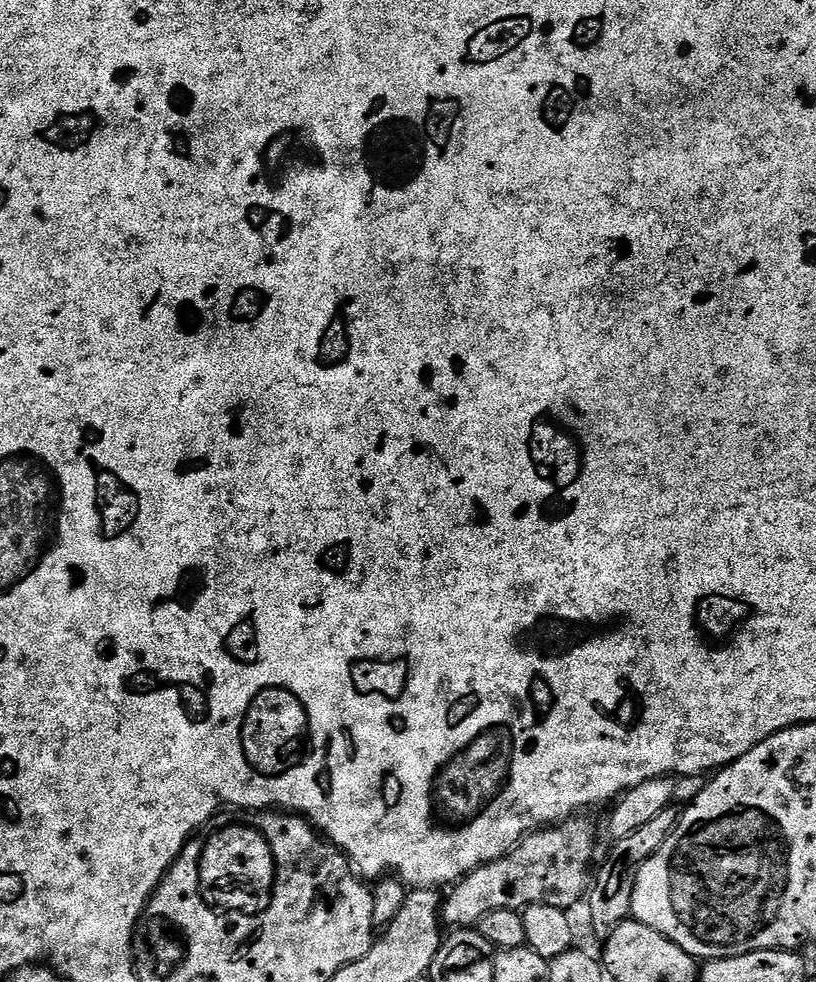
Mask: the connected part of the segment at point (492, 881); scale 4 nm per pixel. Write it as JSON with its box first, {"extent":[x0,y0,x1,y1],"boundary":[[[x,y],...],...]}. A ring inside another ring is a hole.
{"extent":[442,818,596,930],"boundary":[[[569,818],[531,832],[524,837],[508,855],[484,864],[481,868],[475,868],[469,872],[463,880],[451,885],[449,896],[445,895],[442,900],[442,920],[445,925],[453,924],[456,930],[465,926],[479,925],[480,920],[486,918],[496,910],[514,910],[520,912],[529,908],[531,904],[545,904],[555,908],[572,910],[576,903],[585,899],[589,891],[588,871],[592,868],[592,851],[596,848],[596,832],[588,820],[581,818]]]}

